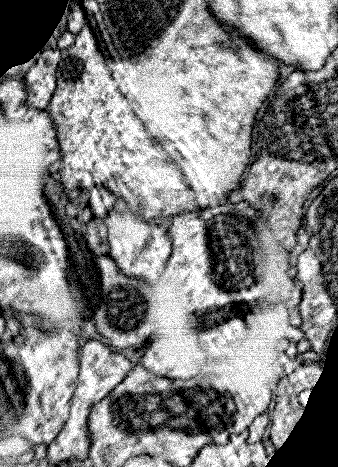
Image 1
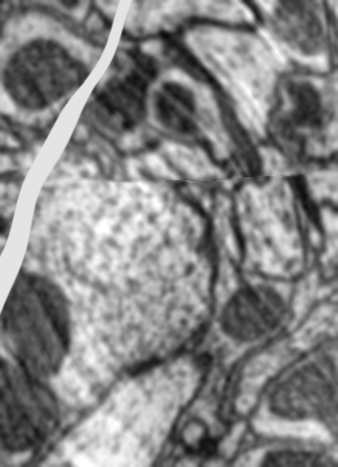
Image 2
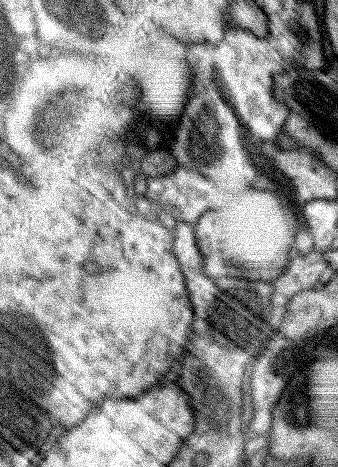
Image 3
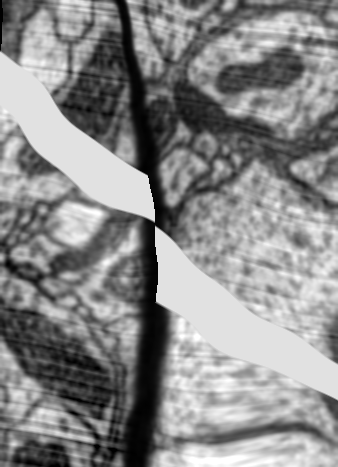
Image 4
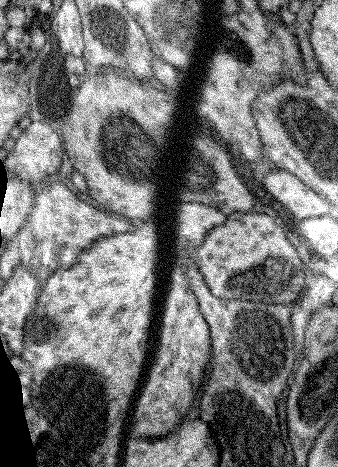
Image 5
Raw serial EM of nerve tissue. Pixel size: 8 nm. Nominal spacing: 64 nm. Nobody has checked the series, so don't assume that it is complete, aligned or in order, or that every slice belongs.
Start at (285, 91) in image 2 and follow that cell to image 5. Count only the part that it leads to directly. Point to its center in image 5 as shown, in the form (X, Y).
(314, 134)

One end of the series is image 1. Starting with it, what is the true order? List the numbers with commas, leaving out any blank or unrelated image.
1, 4, 5, 3, 2

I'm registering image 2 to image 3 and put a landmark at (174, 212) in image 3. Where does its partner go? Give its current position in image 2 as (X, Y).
(213, 189)

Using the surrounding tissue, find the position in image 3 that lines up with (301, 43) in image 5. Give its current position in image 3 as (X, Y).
(313, 23)

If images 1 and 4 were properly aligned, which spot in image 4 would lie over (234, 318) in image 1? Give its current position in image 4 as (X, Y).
(83, 242)

